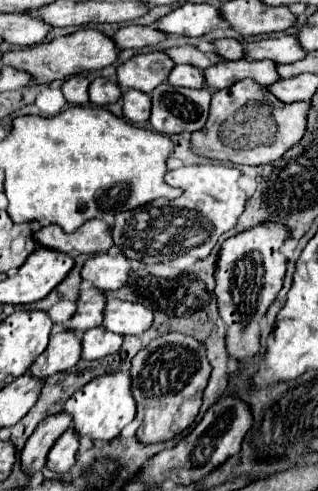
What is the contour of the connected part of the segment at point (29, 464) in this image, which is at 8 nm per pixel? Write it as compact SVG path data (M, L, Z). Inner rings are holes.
M60 411L56 415L48 415L42 419L42 425L30 435L26 441L26 447L22 449L20 461L22 467L30 473L40 471L46 465L48 451L52 449L54 441L72 425L72 417L66 411Z

